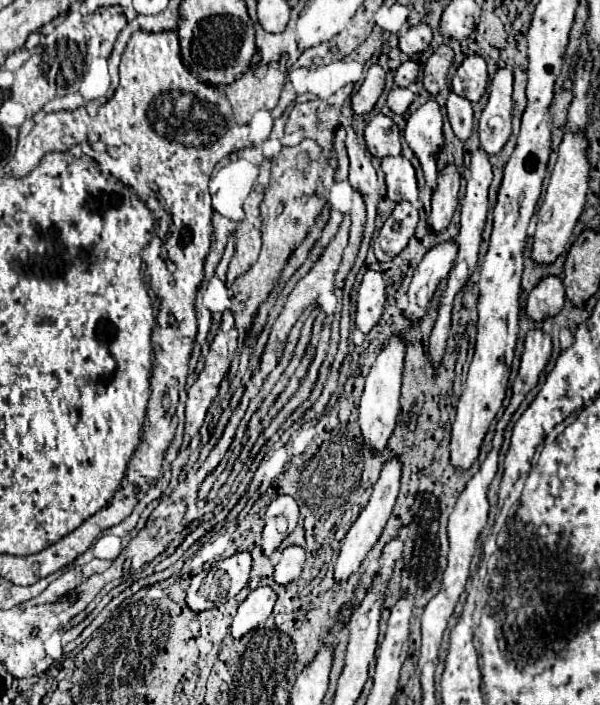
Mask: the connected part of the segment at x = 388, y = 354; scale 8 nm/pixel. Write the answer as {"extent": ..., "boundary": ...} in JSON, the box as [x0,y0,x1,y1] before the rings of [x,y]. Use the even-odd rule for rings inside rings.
{"extent":[360,336,404,454],"boundary":[[[392,336],[386,346],[382,348],[382,352],[378,354],[368,378],[366,378],[366,386],[360,398],[360,430],[362,430],[362,438],[364,438],[364,446],[372,448],[374,454],[384,452],[394,428],[396,428],[396,420],[400,414],[400,404],[398,404],[398,396],[400,396],[400,382],[402,382],[402,364],[404,364],[404,342],[400,340],[400,336]]]}

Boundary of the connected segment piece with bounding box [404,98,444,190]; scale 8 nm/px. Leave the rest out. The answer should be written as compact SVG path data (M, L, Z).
M430 98L414 114L410 114L408 124L404 128L404 138L422 164L426 184L434 190L436 178L438 178L436 158L438 158L440 148L444 146L442 114L440 114L440 106L434 98Z

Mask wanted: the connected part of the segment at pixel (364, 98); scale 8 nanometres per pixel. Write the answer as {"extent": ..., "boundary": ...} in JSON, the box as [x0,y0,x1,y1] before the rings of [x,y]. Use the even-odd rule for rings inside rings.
{"extent":[352,64,386,114],"boundary":[[[372,64],[364,74],[362,86],[352,96],[352,110],[356,114],[368,114],[374,108],[374,104],[378,102],[384,90],[384,80],[386,80],[386,72],[378,64]]]}

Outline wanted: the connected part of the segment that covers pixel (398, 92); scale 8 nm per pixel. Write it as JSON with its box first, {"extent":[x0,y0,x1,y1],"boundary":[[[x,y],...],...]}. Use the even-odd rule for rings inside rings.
{"extent":[386,86,414,114],"boundary":[[[396,86],[396,88],[390,90],[386,104],[388,104],[388,108],[390,108],[394,114],[406,114],[408,106],[412,104],[412,100],[414,100],[414,94],[410,92],[410,88],[398,88],[398,86]]]}

